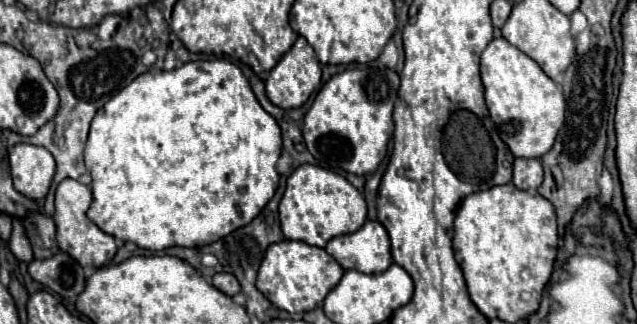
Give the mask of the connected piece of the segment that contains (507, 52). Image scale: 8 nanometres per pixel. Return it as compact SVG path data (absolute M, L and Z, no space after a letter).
M504 37L490 41L484 49L480 73L490 117L514 157L542 157L550 151L560 127L564 125L566 101L560 87L540 69L536 61L510 45Z

